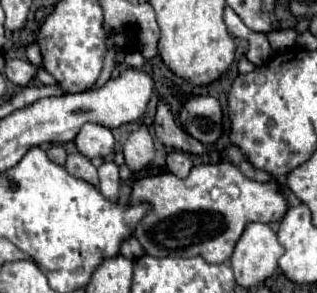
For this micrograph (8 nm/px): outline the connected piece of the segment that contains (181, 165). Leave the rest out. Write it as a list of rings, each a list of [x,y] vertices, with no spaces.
[[[172,151],[172,153],[168,155],[166,163],[168,163],[168,169],[170,169],[176,177],[186,177],[186,175],[190,173],[190,169],[194,167],[194,165],[192,165],[192,159],[190,159],[186,153],[182,153],[182,151]]]

